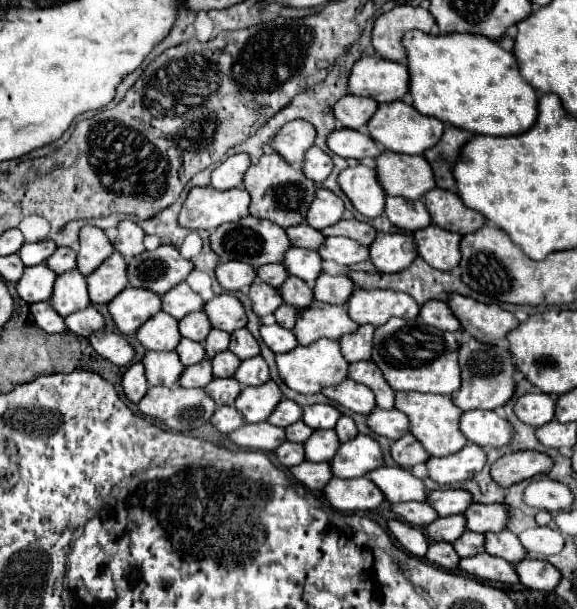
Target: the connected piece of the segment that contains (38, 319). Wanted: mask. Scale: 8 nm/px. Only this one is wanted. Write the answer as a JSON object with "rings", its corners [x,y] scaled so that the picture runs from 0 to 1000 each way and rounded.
{"rings":[[[85,494],[78,498],[57,498],[54,501],[54,514],[61,521],[61,530],[81,544],[81,547],[113,547],[113,527],[106,517],[99,517],[99,511],[92,511],[92,501]]]}

